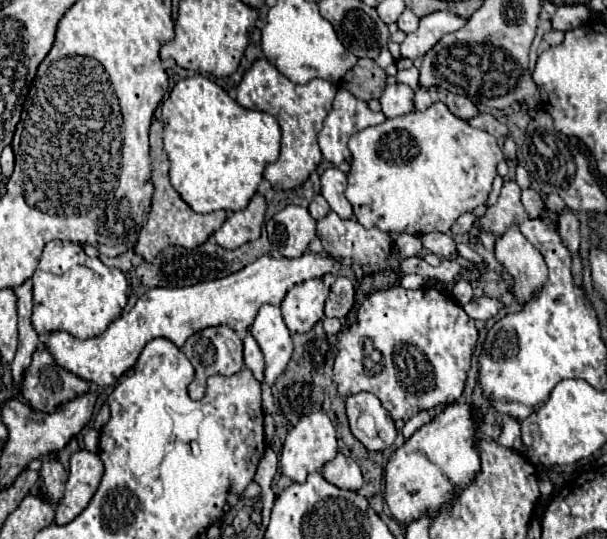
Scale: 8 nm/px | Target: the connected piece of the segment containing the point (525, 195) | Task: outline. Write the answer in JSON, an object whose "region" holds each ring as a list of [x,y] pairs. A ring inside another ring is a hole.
{"region":[[[528,188],[528,190],[522,192],[522,204],[526,206],[526,210],[528,210],[528,214],[532,218],[538,216],[544,210],[544,202],[542,202],[540,194],[536,190],[532,190],[532,188]]]}

